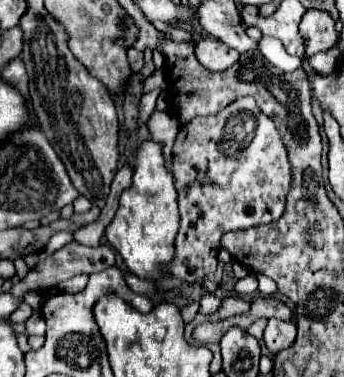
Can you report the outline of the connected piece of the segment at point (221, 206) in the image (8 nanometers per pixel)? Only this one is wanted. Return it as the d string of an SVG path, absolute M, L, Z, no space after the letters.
M243 96L243 100L233 100L215 116L195 116L191 124L183 124L173 142L173 158L173 178L177 188L181 226L175 240L175 262L169 270L175 278L191 284L217 270L217 252L221 248L219 240L225 232L245 230L279 220L285 210L285 196L291 186L291 164L275 122L269 116L263 116L255 100L249 96Z

